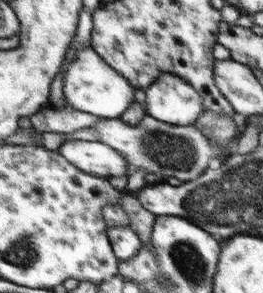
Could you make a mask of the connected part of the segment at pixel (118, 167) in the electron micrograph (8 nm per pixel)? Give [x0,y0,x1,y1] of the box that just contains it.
[57,140,133,177]

